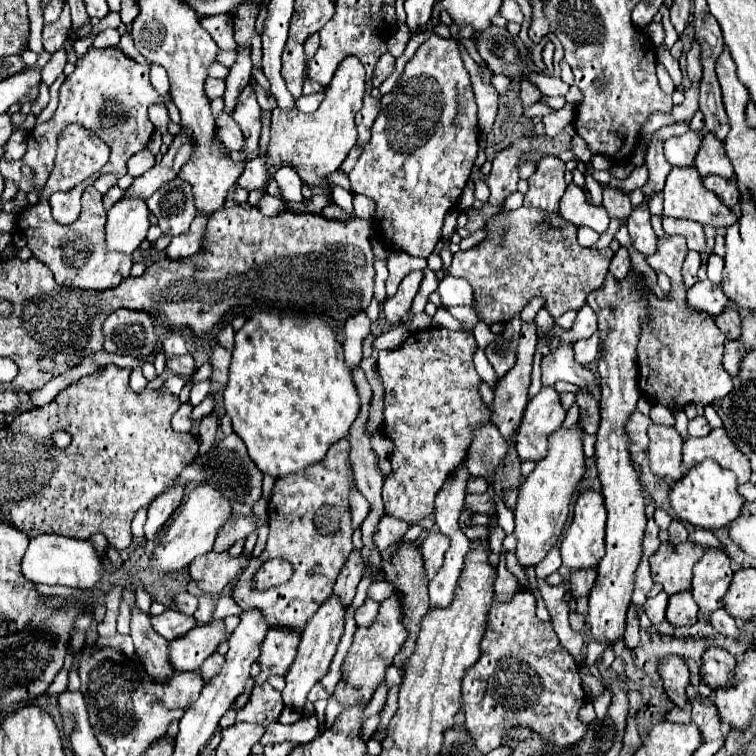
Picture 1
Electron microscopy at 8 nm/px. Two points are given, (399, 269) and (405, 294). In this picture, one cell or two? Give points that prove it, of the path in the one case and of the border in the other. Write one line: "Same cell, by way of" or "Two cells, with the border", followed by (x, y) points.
Two cells, with the border (387, 296), (394, 296), (396, 294), (400, 283), (408, 273), (415, 270), (423, 270)

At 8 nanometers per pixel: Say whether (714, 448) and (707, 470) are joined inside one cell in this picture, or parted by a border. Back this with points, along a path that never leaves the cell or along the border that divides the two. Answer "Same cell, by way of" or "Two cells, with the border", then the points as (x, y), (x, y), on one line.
Two cells, with the border (684, 471), (693, 469), (702, 461), (710, 458), (722, 467), (733, 471), (739, 484)

